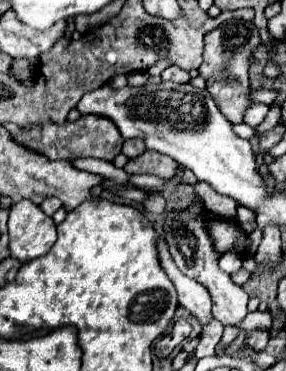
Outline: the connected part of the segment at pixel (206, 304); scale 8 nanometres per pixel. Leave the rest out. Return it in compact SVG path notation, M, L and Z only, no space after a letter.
M160 239L158 243L160 249L160 265L164 267L164 271L168 273L168 277L172 279L176 291L178 291L178 301L180 305L190 311L202 327L206 327L212 321L212 301L208 289L204 289L200 283L196 283L194 279L182 275L178 271L178 267L174 265L170 253L168 253L168 245L164 239Z

